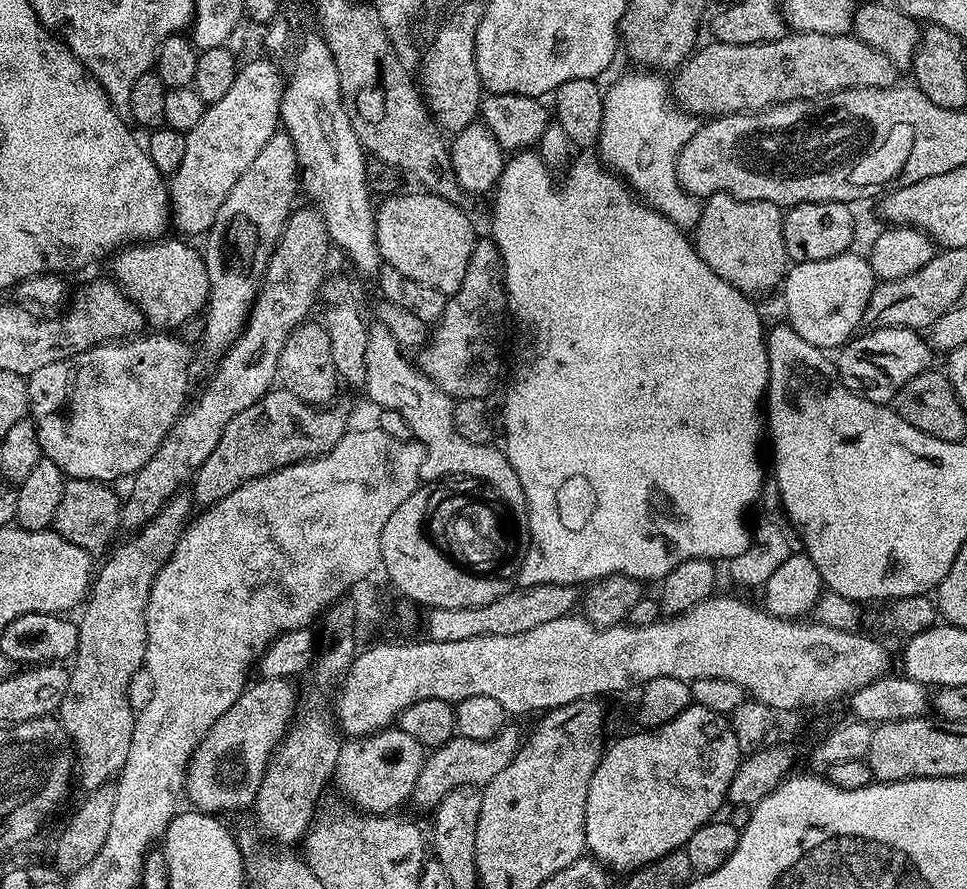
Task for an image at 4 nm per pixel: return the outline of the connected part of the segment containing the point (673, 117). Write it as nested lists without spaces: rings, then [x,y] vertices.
[[[636,70],[624,76],[603,93],[604,113],[600,127],[599,159],[619,174],[644,203],[658,206],[666,218],[674,218],[678,227],[695,229],[700,220],[701,201],[681,188],[676,163],[680,151],[695,134],[697,121],[670,95],[670,84],[656,70]]]

